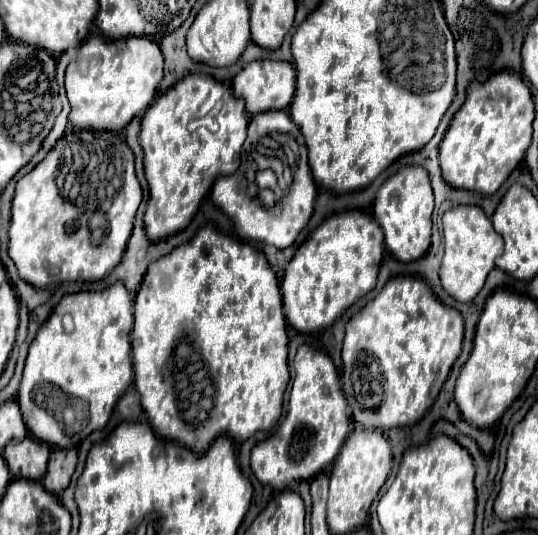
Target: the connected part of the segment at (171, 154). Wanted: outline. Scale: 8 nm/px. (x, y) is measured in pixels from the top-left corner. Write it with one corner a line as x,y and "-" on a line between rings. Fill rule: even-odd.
186,75
180,83
176,83
166,95
158,97
142,117
140,145
144,149
144,169
150,185
150,199
144,213
146,235
156,243
178,231
186,229
194,219
200,201
210,191
212,183
218,175
232,175
240,165
240,151
246,139
246,119
242,99
230,95
230,91
208,75

